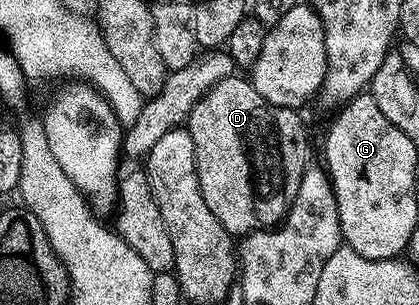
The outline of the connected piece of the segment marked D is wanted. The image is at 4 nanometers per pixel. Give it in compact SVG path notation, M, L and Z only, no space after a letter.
M232 76L221 79L196 100L185 123L193 136L193 152L197 164L197 180L209 212L233 236L252 234L254 230L274 228L287 217L287 210L297 196L301 176L307 170L307 130L303 127L302 113L269 104L251 86L246 77Z

